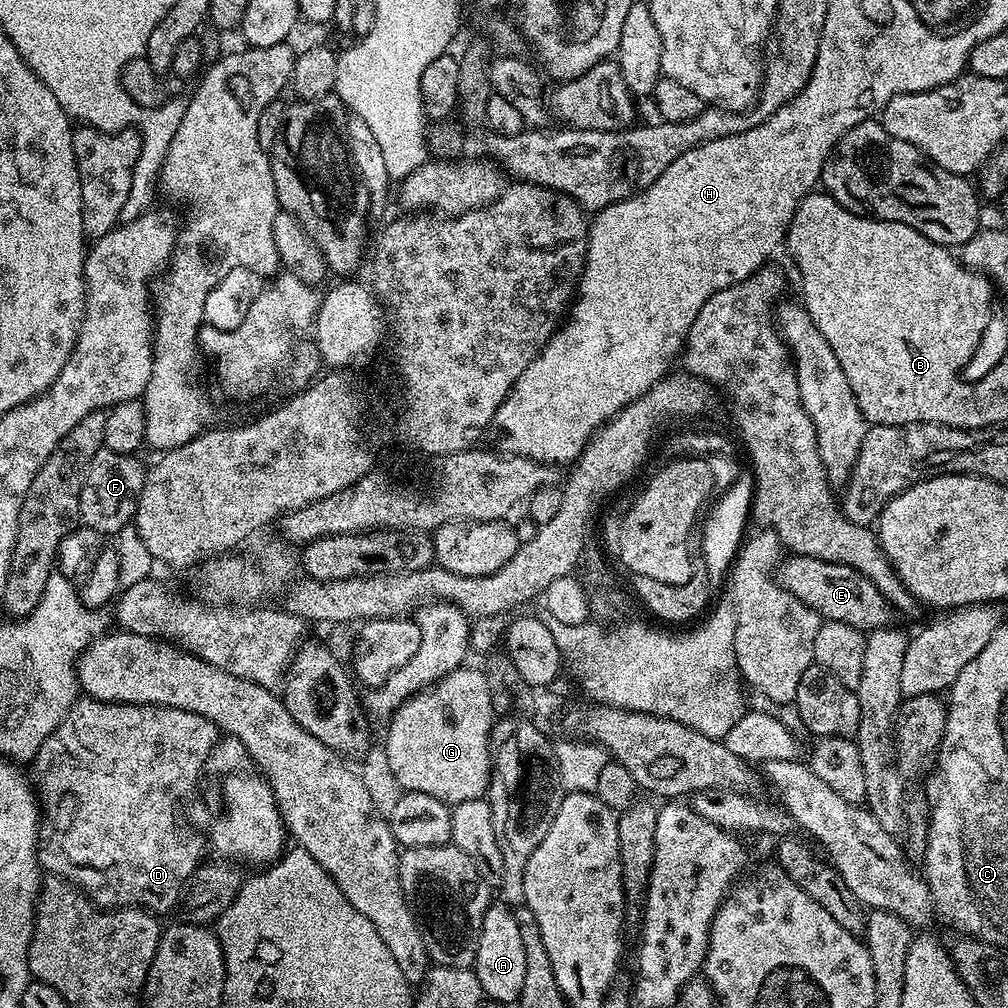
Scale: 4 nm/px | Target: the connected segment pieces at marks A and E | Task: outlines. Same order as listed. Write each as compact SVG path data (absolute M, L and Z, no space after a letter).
M503 902L489 903L482 918L474 971L478 982L482 982L482 990L486 990L497 1005L515 1005L519 1001L522 982L526 982L526 950L522 946L522 930L516 921L516 913Z
M792 554L779 565L778 579L787 592L794 594L803 604L819 612L824 620L846 622L846 626L854 626L865 634L872 632L876 628L883 628L893 623L894 609L889 604L888 599L880 593L878 586L874 586L874 582L870 582L870 578L858 574L858 570L854 570L845 564L835 564L834 562L826 562L818 558Z

